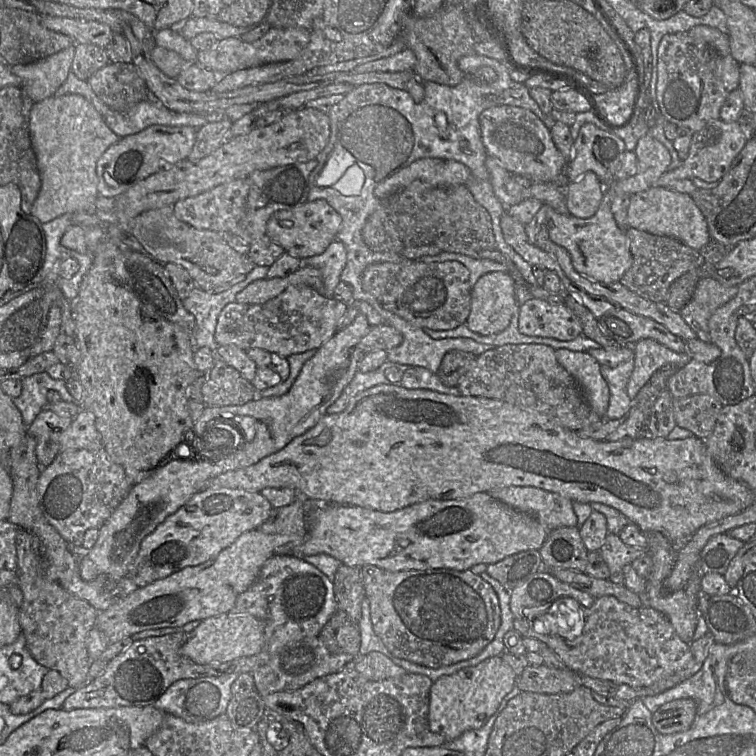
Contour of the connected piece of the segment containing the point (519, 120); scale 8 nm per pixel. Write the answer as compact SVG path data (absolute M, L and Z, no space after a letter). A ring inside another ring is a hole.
M499 105L485 109L479 115L481 140L490 155L510 173L532 182L552 183L564 173L567 161L555 146L550 130L530 110Z

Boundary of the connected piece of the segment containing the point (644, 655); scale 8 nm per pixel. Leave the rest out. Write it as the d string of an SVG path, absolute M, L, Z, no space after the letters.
M607 595L595 599L591 607L580 610L580 615L569 609L561 609L559 612L565 618L572 617L574 623L581 622L582 641L579 641L579 632L574 633L577 631L575 625L571 633L565 628L559 631L553 629L554 634L542 634L533 629L531 619L524 617L514 619L513 629L523 637L533 637L544 642L576 674L633 688L651 686L684 669L693 659L690 643L683 641L668 618L654 608L634 608Z

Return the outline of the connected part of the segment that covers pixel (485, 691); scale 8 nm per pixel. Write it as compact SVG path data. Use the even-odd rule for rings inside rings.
M501 656L438 678L430 690L429 726L447 742L468 730L481 728L496 712L503 698L515 687L518 676Z

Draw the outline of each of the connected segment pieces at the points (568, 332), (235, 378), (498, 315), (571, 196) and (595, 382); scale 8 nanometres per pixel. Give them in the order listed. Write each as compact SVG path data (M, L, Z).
M531 298L519 307L518 330L526 336L571 341L582 334L582 325L564 303Z
M216 359L205 375L206 382L201 389L205 406L244 405L258 397L252 383L222 360Z
M489 272L481 276L471 289L467 327L483 336L506 329L516 306L515 290L515 281L508 272Z
M592 171L586 172L577 181L569 182L565 187L566 206L569 214L577 218L593 216L602 201L604 187Z
M555 350L558 363L571 374L579 384L591 408L601 417L606 416L610 391L600 373L600 364L588 352Z

